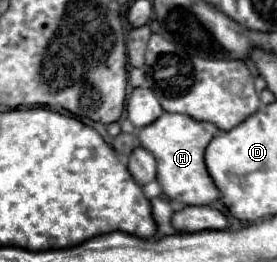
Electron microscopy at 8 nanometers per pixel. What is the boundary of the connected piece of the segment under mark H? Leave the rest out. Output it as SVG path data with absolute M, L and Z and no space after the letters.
M163 113L151 125L139 129L139 145L147 149L157 161L157 183L169 199L181 201L183 205L209 205L219 199L219 191L207 173L203 153L219 129L211 123L195 121L187 115Z

